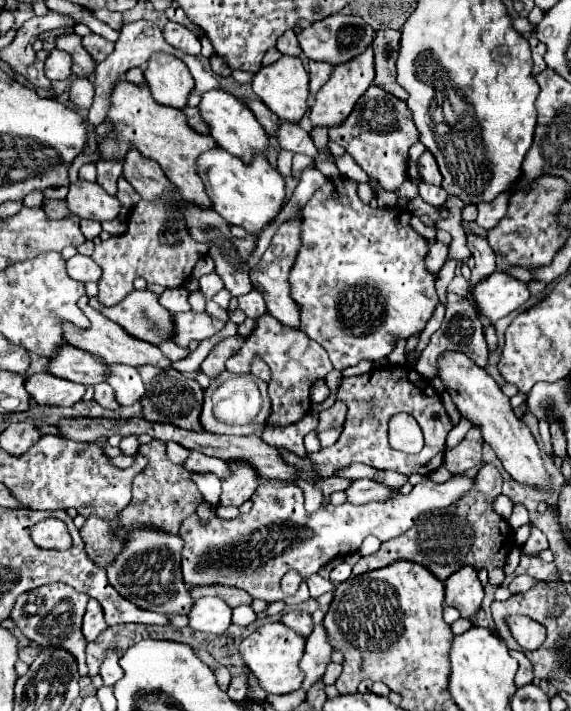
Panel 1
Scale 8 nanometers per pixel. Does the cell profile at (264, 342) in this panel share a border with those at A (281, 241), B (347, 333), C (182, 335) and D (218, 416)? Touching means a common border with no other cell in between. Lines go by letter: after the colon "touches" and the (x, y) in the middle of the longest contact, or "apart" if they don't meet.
A: touches (281, 322)
B: touches (319, 344)
C: apart
D: touches (269, 397)

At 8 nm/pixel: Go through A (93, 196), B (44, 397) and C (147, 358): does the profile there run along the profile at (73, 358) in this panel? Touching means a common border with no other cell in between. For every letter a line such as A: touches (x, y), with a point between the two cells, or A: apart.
A: apart
B: touches (65, 379)
C: touches (87, 352)

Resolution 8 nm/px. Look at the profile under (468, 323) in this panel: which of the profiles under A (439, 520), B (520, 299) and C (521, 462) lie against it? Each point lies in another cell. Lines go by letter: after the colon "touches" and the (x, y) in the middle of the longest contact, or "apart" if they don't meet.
A: apart
B: touches (474, 306)
C: touches (457, 351)

